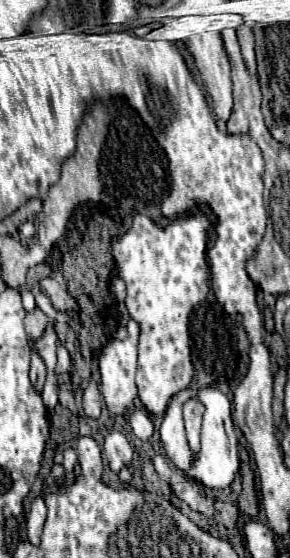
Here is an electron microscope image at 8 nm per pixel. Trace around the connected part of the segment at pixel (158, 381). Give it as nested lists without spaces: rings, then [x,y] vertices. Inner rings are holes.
[[[136,215],[132,227],[112,239],[112,257],[116,261],[116,271],[124,279],[128,295],[126,307],[130,317],[140,323],[140,341],[138,341],[138,397],[142,405],[152,415],[164,415],[168,401],[178,391],[186,389],[192,381],[194,369],[190,361],[190,337],[188,337],[188,315],[194,305],[206,299],[208,295],[208,281],[210,271],[206,263],[206,245],[208,245],[208,231],[212,223],[206,215],[190,215],[172,221],[168,227],[158,227],[150,217]]]

